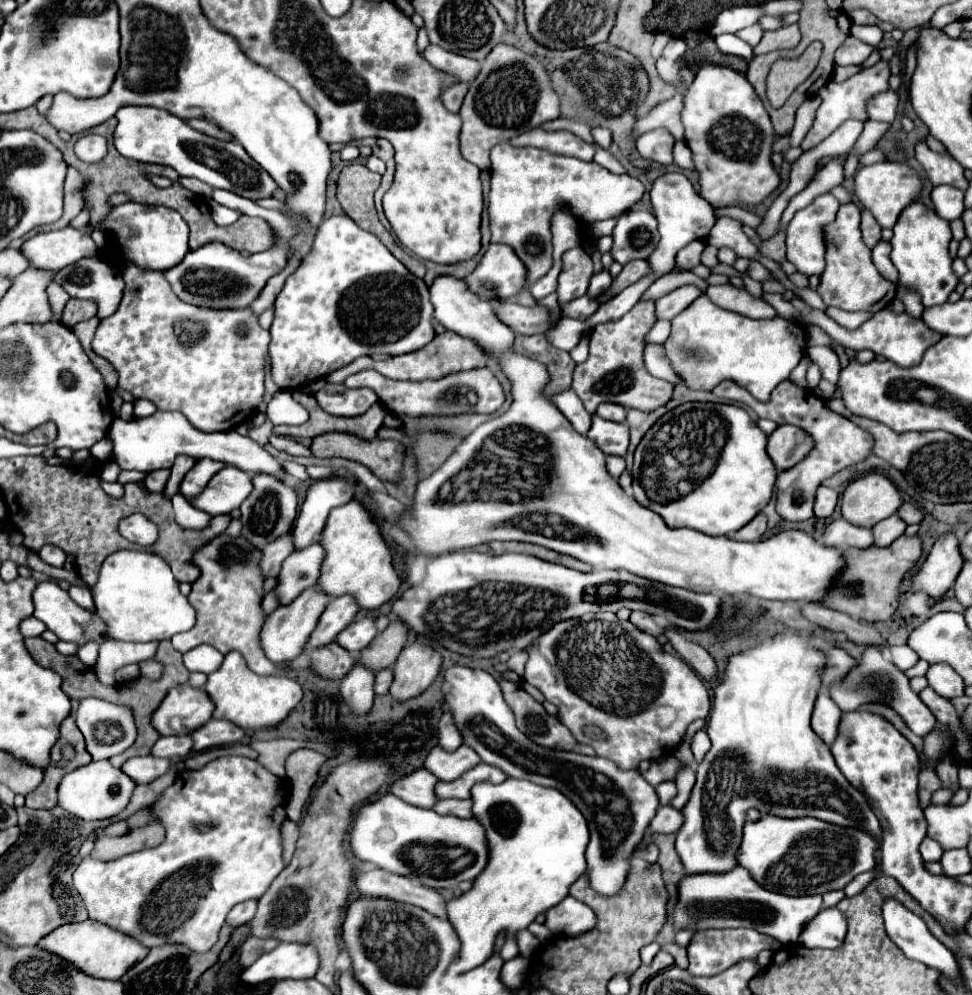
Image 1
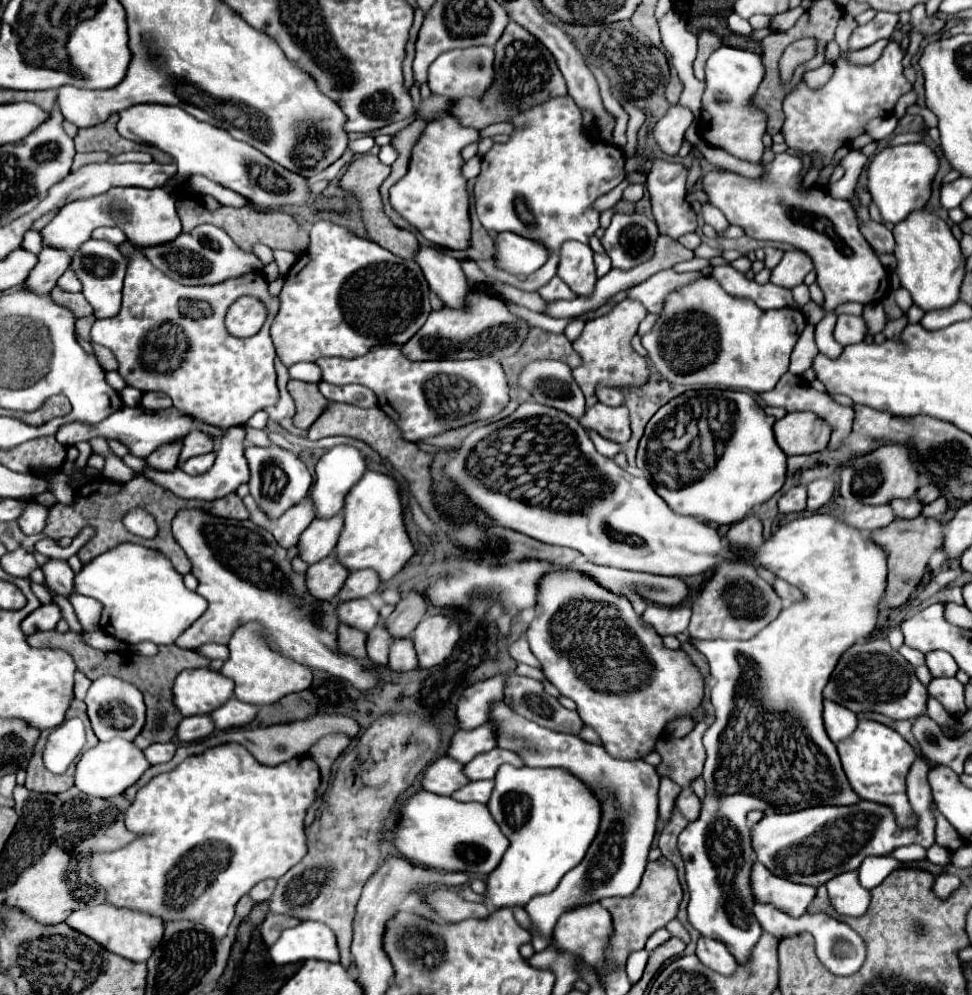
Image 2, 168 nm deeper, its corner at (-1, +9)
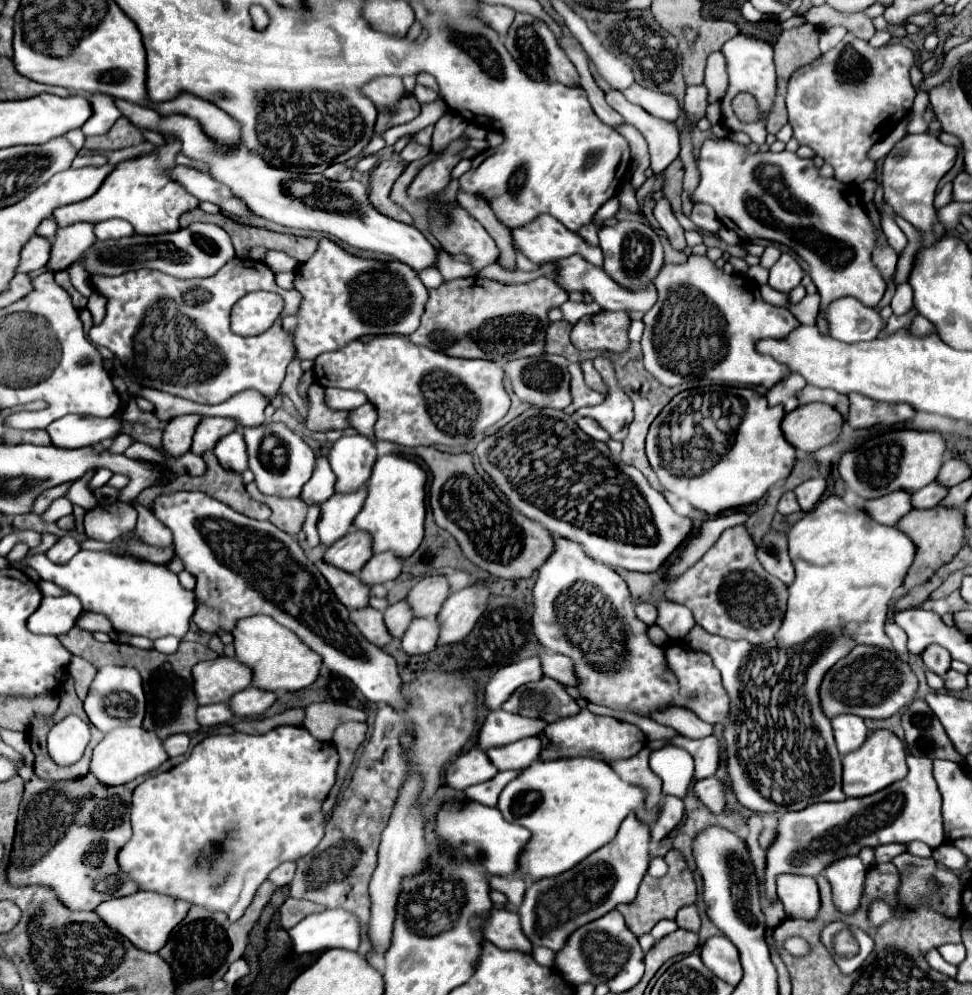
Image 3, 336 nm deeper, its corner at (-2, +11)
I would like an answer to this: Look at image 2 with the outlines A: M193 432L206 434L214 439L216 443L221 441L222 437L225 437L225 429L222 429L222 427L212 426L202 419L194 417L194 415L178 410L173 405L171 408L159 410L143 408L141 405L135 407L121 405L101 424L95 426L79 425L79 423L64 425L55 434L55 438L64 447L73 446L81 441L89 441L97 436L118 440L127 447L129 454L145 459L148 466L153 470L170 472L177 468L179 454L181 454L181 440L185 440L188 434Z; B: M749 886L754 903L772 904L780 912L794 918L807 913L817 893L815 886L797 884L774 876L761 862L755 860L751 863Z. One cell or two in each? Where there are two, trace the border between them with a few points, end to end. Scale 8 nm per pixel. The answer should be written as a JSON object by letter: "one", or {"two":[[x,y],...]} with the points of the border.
{"A":{"two":[[180,443],[164,444],[144,458]]},"B":"one"}

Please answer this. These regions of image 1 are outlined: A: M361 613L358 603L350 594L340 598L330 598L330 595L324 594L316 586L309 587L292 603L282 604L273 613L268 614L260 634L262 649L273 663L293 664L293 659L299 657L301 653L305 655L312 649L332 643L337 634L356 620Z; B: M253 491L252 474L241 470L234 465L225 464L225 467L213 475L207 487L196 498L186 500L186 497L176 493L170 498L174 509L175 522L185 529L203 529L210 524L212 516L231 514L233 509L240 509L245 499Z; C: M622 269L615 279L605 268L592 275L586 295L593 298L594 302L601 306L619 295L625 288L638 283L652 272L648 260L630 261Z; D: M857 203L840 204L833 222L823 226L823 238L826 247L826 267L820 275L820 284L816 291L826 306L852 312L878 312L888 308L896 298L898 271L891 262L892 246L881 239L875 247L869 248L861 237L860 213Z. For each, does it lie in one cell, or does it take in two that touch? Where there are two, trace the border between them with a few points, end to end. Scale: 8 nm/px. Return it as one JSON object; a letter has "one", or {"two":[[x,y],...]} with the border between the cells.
{"A":{"two":[[330,598],[304,645],[303,649],[305,652]]},"B":{"two":[[187,502],[199,509],[211,516]]},"C":{"two":[[613,279],[606,288],[593,298]]},"D":{"two":[[872,248],[871,259],[874,267],[888,280],[896,284]]}}

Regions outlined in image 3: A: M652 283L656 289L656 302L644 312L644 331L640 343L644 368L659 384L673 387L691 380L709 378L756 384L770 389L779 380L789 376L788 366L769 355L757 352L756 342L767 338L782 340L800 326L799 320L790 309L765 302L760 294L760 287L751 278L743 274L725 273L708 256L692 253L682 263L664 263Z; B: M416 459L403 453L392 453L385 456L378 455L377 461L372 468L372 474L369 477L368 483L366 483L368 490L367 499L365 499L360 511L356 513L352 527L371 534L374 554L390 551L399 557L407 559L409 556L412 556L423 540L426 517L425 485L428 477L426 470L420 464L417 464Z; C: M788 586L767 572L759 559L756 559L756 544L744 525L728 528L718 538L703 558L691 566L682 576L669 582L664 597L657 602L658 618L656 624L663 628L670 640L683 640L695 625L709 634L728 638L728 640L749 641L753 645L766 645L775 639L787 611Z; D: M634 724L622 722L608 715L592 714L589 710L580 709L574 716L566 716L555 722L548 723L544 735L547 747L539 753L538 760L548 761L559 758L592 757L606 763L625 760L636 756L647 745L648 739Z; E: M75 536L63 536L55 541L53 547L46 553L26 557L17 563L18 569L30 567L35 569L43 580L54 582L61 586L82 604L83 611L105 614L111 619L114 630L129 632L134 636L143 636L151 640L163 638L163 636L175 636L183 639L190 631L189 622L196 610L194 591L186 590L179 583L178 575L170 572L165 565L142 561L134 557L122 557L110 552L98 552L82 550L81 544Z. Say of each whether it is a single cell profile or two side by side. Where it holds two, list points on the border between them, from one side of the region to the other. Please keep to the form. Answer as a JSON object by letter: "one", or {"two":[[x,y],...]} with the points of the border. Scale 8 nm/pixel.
{"A":"one","B":"one","C":{"two":[[663,599],[682,603],[690,611],[696,624]]},"D":"one","E":{"two":[[81,550],[64,563],[53,561],[46,553]]}}

